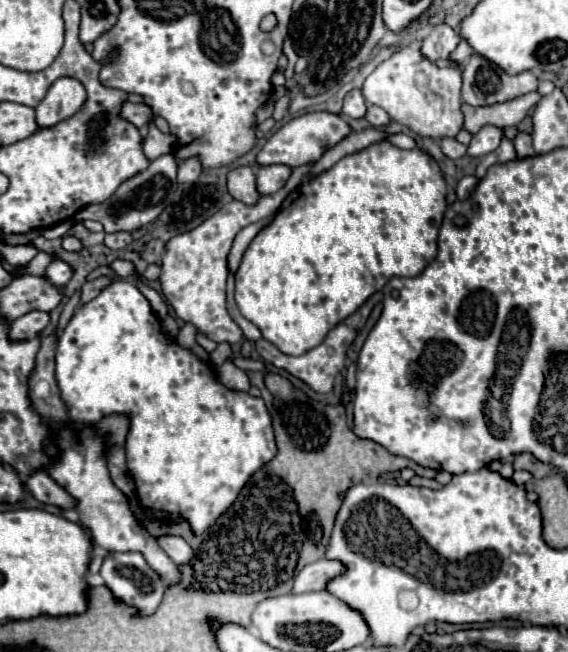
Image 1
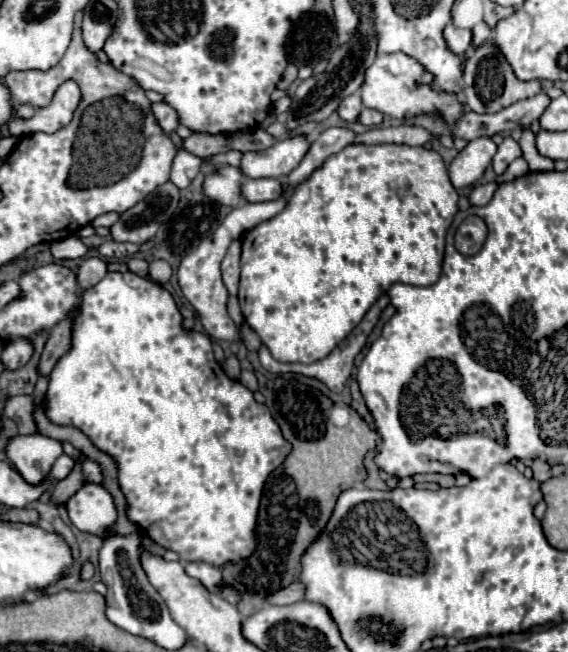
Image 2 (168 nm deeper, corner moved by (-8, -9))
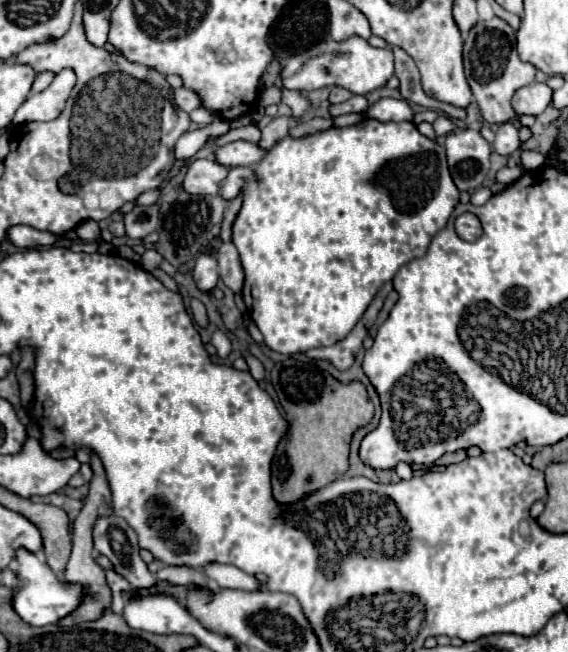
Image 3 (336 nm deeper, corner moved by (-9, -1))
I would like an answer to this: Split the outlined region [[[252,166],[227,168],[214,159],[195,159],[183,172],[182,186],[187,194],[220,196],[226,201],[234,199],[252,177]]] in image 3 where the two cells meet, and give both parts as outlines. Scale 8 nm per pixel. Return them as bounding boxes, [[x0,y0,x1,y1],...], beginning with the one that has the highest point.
[[183,159,228,196],[220,166,254,199]]

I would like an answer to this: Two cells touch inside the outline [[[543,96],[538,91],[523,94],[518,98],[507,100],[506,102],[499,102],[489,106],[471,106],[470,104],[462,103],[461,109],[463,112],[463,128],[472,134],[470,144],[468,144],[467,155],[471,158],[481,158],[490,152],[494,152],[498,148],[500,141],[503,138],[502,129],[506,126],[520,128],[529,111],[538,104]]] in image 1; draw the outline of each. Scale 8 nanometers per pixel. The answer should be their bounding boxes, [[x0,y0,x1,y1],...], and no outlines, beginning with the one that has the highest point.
[[462,91,543,134],[467,126,503,158]]

